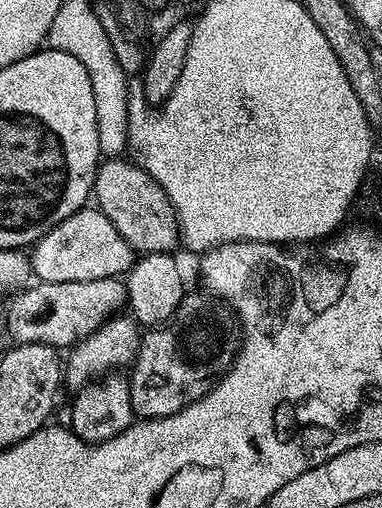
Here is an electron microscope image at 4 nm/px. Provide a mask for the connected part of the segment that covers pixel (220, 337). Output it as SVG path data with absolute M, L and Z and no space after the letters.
M184 292L174 319L165 325L148 328L139 338L139 350L129 369L131 383L129 399L136 418L168 417L189 407L189 403L193 403L211 392L216 381L235 362L235 354L238 353L241 344L241 330L235 314L222 301L212 297L210 293L198 292Z

